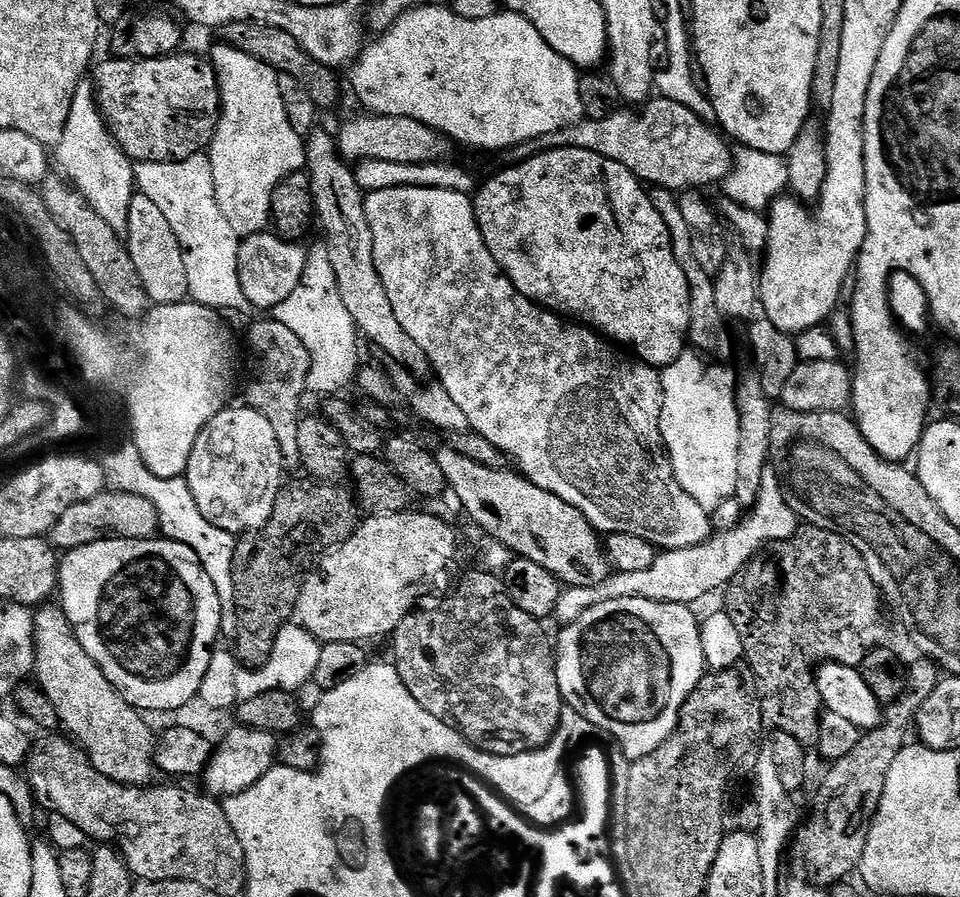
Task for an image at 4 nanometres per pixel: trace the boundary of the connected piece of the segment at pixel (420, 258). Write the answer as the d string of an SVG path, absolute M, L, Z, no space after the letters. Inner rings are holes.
M402 185L394 189L367 193L364 210L374 242L374 266L378 266L378 278L382 278L382 286L392 304L408 304L410 338L414 338L414 342L422 346L434 376L436 372L435 379L446 390L446 394L454 398L454 406L462 410L462 414L466 414L471 431L494 442L494 446L498 446L498 450L502 450L505 457L512 459L513 456L517 464L515 467L527 476L530 482L534 482L534 486L562 498L562 502L570 502L570 506L577 508L592 523L597 533L635 534L638 538L646 538L646 542L650 542L658 550L698 546L713 535L714 527L712 528L711 522L708 521L711 520L710 514L702 506L698 506L698 502L694 502L694 498L690 498L690 494L686 494L682 486L678 486L678 478L664 450L664 440L660 437L661 373L643 360L633 358L627 351L605 339L601 333L555 312L549 312L522 295L500 269L494 254L490 254L476 221L476 205L471 195L454 190ZM392 272L408 272L408 280L404 276L396 280Z

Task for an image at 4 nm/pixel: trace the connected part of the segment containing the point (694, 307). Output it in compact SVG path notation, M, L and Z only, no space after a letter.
M652 188L650 195L654 202L654 210L658 210L658 214L662 214L662 222L666 222L666 230L670 230L672 253L674 258L678 258L678 266L682 266L682 270L686 274L686 282L691 287L690 326L688 327L688 340L691 347L705 357L715 358L720 362L727 361L727 356L732 352L732 336L728 333L727 328L729 325L726 323L725 316L718 310L718 302L712 304L716 282L713 275L702 270L701 264L694 258L691 230L686 224L685 215L682 214L677 193L665 188Z

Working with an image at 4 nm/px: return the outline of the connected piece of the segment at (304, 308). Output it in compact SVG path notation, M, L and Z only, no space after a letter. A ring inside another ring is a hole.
M322 242L309 249L306 266L298 286L290 297L272 310L273 319L297 334L310 354L310 373L306 376L308 392L334 396L355 379L360 368L358 362L358 342L360 335L350 312L343 305L338 293L337 279L333 267L329 264L329 252Z

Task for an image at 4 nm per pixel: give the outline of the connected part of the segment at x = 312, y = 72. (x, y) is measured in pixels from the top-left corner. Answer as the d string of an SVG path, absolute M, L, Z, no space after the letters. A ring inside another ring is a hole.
M230 22L222 25L218 30L218 36L223 43L258 58L277 74L285 72L290 74L290 78L298 78L298 82L302 82L302 86L306 86L306 94L310 94L310 98L314 98L317 109L324 110L339 98L340 80L336 77L339 75L333 69L322 66L322 62L310 58L310 54L306 54L306 50L302 50L302 46L298 46L298 38L294 38L294 34L286 34L286 30L278 30L274 26L265 24Z

